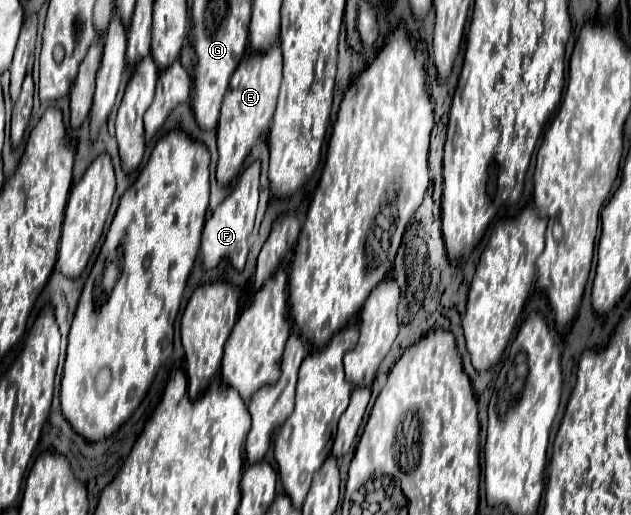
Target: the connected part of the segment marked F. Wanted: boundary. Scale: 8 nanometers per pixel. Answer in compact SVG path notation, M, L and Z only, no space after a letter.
M251 162L247 166L247 170L241 174L235 190L219 204L217 210L213 210L211 218L207 218L205 222L205 230L203 230L203 240L201 240L201 262L207 268L217 266L223 258L229 258L231 266L235 270L243 270L245 262L247 262L247 236L253 230L253 222L255 222L255 212L257 212L257 198L259 198L259 162Z

